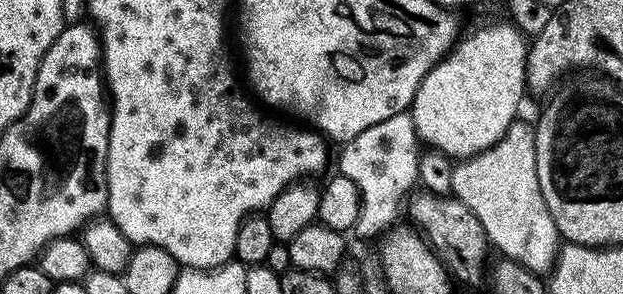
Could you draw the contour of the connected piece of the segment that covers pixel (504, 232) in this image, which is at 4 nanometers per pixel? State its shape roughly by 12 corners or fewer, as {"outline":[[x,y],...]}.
{"outline":[[534,127],[458,161],[453,193],[534,274],[559,253]]}

